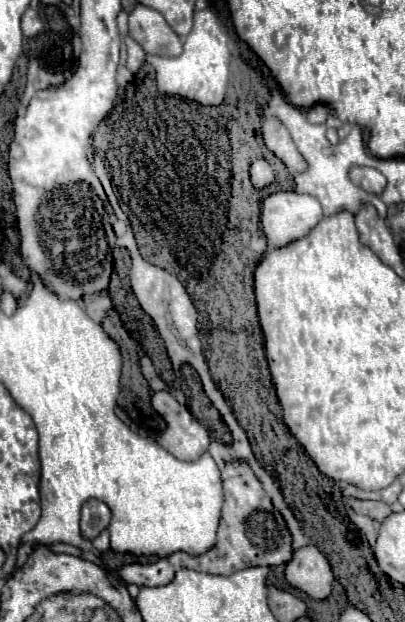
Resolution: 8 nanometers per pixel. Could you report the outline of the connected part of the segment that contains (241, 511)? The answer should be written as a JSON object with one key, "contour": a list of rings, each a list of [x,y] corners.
{"contour":[[[240,460],[228,462],[226,468],[222,470],[222,482],[224,482],[224,498],[226,500],[224,500],[224,508],[222,508],[222,520],[220,520],[220,528],[218,528],[216,546],[196,558],[188,556],[184,552],[176,552],[166,558],[160,558],[156,564],[124,566],[120,570],[120,576],[126,584],[164,586],[174,578],[174,574],[180,568],[228,576],[246,566],[278,566],[278,564],[286,564],[292,558],[292,544],[290,544],[292,538],[286,528],[286,522],[280,516],[280,512],[272,506],[270,498],[262,490],[262,484],[258,482],[258,478],[250,470],[250,466]]]}

